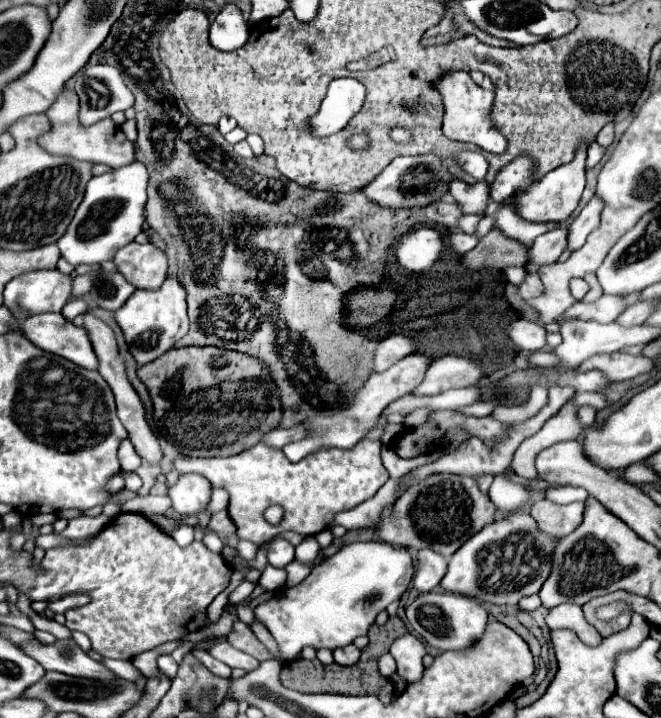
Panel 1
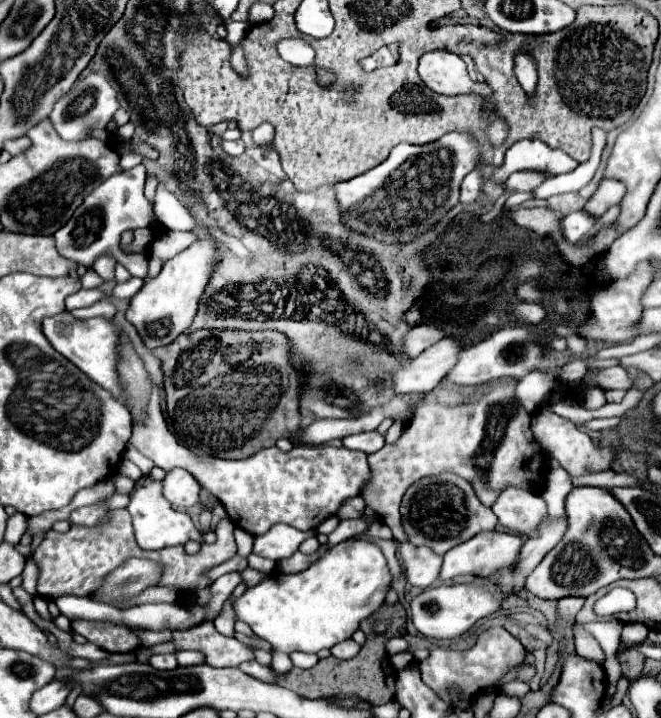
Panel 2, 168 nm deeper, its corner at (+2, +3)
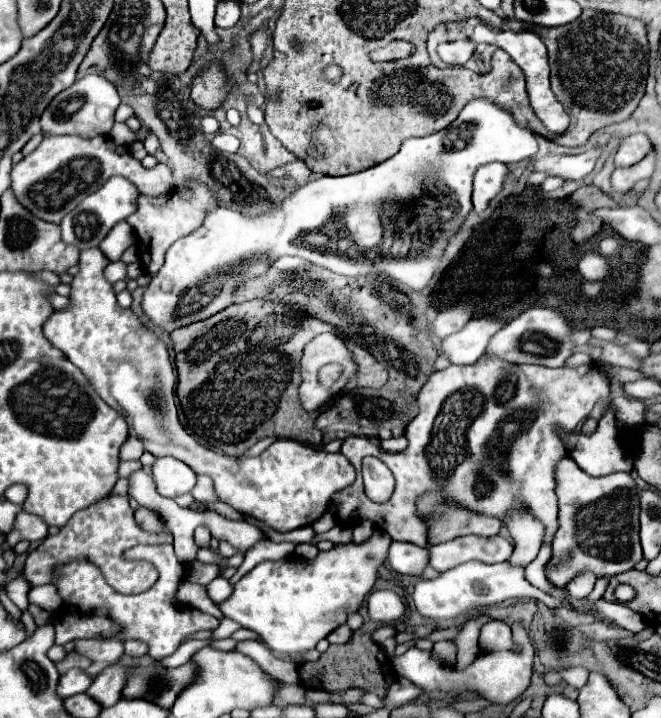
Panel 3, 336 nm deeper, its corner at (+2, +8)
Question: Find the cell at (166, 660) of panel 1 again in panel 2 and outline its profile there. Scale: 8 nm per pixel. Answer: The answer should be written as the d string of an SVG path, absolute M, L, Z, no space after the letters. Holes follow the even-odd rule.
M178 651L178 653L176 653L176 661L178 661L178 665L182 665L182 667L200 665L200 663L204 663L204 655L202 655L200 651Z

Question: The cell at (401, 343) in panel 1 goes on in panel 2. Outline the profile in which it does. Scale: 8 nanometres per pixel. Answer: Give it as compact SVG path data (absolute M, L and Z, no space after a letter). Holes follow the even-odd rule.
M416 325L412 327L406 337L404 337L404 351L408 357L416 357L418 353L422 353L424 349L428 349L430 345L434 345L436 341L440 341L444 337L444 333L438 327L432 325Z

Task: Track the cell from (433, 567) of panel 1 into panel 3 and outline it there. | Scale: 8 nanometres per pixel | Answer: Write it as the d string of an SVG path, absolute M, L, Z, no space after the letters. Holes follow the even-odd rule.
M392 542L386 560L398 574L420 576L428 564L428 550L410 542Z

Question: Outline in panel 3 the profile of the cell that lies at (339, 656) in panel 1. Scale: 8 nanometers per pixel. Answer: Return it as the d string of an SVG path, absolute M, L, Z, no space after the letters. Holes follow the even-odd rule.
M342 624L342 626L334 628L334 630L326 636L326 640L328 640L330 644L346 644L346 642L350 640L350 636L352 636L352 630L348 628L348 624Z

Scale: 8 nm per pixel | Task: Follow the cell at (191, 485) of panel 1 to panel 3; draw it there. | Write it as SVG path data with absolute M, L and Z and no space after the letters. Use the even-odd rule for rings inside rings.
M156 458L152 464L156 490L166 498L188 494L196 484L196 474L176 458Z

